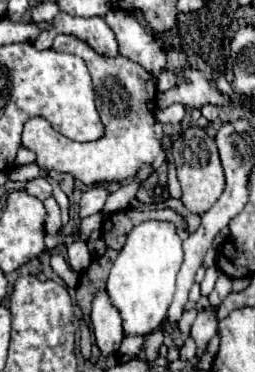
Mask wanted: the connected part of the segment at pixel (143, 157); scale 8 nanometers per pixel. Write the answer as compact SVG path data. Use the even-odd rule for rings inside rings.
M57 36L53 42L53 50L69 52L85 60L99 100L99 114L105 124L105 136L89 144L77 144L55 132L45 118L29 118L23 128L21 144L27 150L35 152L35 164L41 170L67 172L85 186L135 178L139 168L143 164L151 164L161 152L161 142L155 136L155 102L147 92L147 80L151 78L151 74L147 74L137 62L131 62L123 56L107 58L97 54L89 44L77 40L75 36Z

